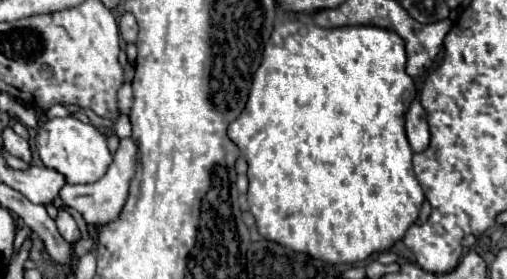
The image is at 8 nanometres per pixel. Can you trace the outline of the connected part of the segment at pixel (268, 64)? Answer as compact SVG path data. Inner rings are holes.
M281 19L275 23L271 39L267 41L265 51L263 51L263 61L261 61L259 69L255 71L247 105L245 105L243 113L229 125L229 139L239 147L241 157L245 157L245 161L249 163L247 201L249 201L251 213L257 221L257 231L265 239L275 241L291 251L305 253L309 257L327 261L327 263L365 261L369 255L387 251L399 239L403 239L405 231L417 221L419 209L425 199L423 189L413 173L413 163L411 163L413 151L405 137L405 117L403 115L407 113L409 103L417 95L413 79L405 71L405 61L407 61L407 57L405 57L403 39L395 31L389 31L389 29L365 27L365 25L323 29L323 27L315 25L313 21L301 21L301 19Z

